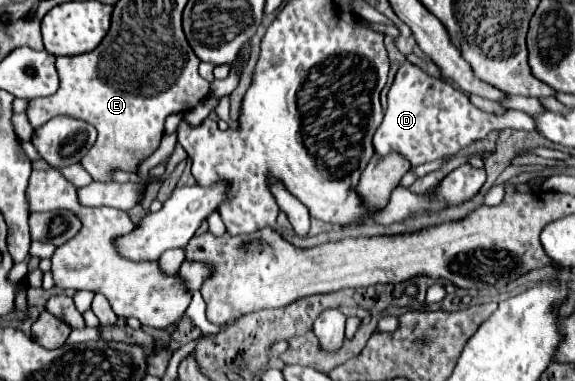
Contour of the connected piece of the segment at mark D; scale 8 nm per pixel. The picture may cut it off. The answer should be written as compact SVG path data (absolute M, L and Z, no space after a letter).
M404 63L388 91L388 109L384 113L382 125L374 135L374 149L382 157L398 153L406 157L412 167L416 167L422 163L438 161L442 157L452 157L470 143L484 139L490 131L500 131L506 127L536 131L536 121L524 111L508 111L504 115L484 113L474 107L468 95L454 87L450 81L436 79L426 71L420 71L420 67Z

